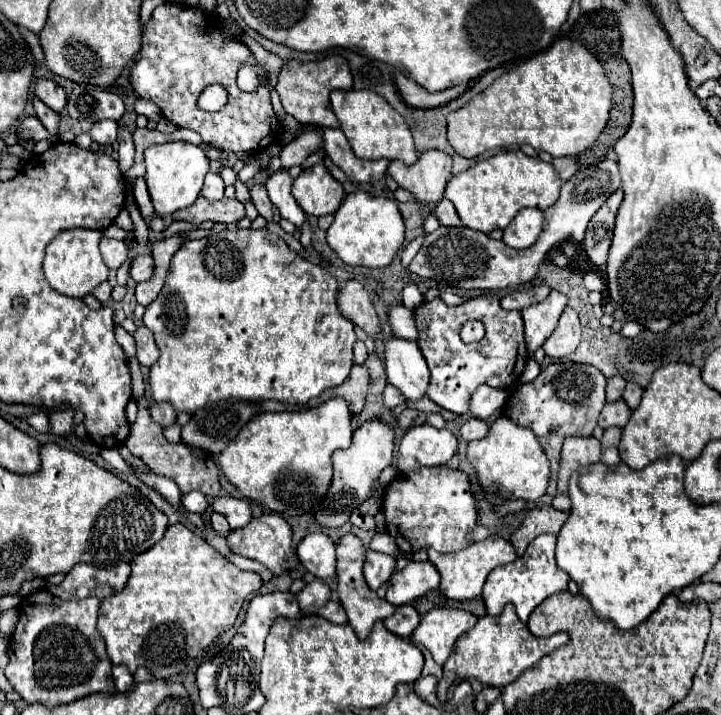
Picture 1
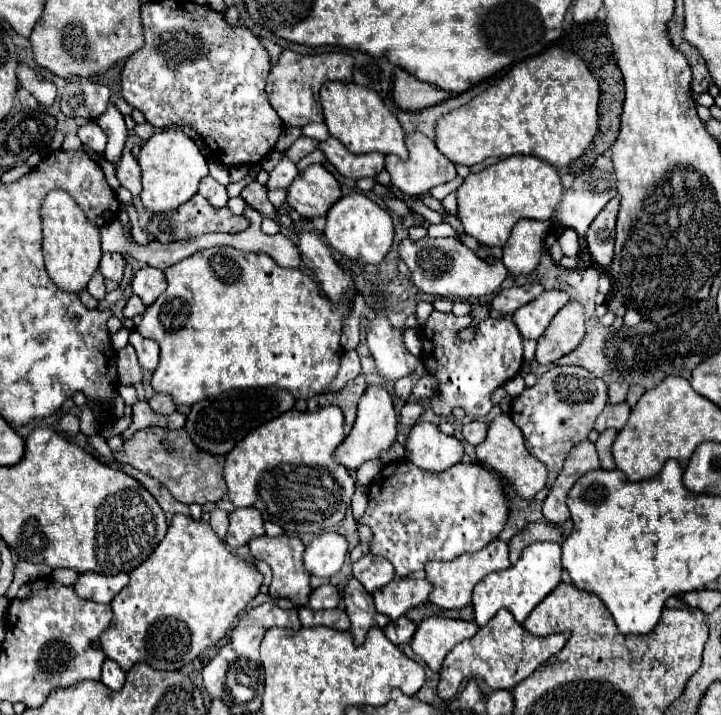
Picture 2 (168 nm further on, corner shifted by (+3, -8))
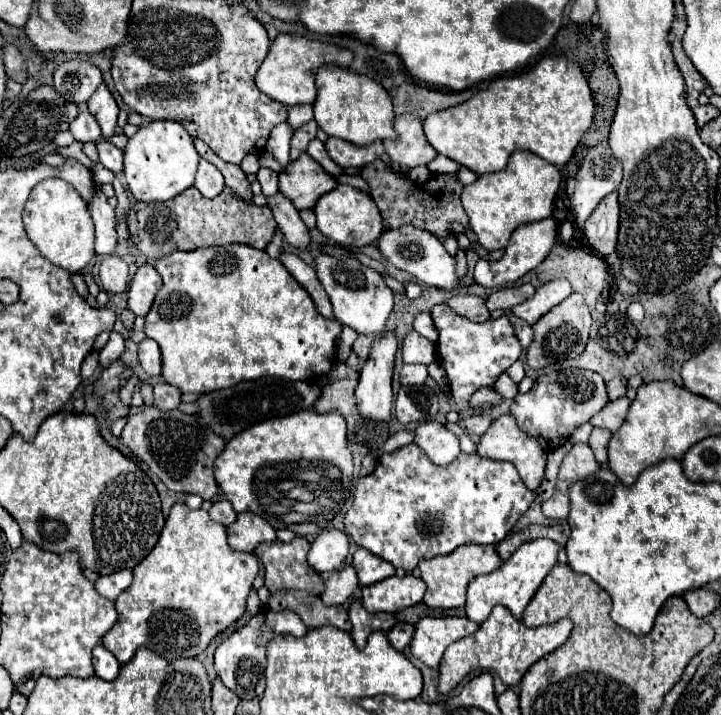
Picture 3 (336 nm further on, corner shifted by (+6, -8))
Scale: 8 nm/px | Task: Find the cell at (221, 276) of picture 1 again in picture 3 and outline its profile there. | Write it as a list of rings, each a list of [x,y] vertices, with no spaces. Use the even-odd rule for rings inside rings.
[[[247,244],[207,246],[191,252],[179,250],[159,258],[155,270],[163,278],[163,286],[145,316],[143,332],[161,348],[163,380],[177,386],[183,394],[223,390],[263,376],[311,380],[321,378],[331,370],[341,322],[321,316],[309,292],[265,250],[257,250]]]

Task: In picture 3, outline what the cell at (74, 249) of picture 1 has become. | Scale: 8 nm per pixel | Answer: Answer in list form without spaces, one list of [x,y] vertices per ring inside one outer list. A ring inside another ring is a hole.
[[[57,178],[39,182],[25,204],[23,222],[33,244],[51,264],[71,274],[77,274],[93,260],[95,256],[93,220],[87,210],[87,204],[83,202],[83,198],[79,198],[77,190],[73,190],[69,182],[61,182]]]

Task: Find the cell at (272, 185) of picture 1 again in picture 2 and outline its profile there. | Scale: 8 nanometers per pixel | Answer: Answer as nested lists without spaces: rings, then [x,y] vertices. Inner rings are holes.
[[[282,152],[282,158],[280,162],[274,166],[274,170],[270,172],[270,180],[268,180],[268,188],[288,188],[292,184],[292,180],[298,176],[298,168],[294,162],[290,162],[290,158],[284,156]]]

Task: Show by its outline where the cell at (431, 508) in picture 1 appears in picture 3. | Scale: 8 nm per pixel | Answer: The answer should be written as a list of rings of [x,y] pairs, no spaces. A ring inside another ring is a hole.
[[[409,444],[389,454],[381,454],[375,470],[369,476],[357,480],[353,506],[345,514],[345,532],[357,546],[383,558],[395,568],[413,572],[419,560],[449,554],[461,544],[501,542],[511,532],[519,516],[525,514],[533,498],[535,492],[525,488],[515,466],[509,462],[481,458],[473,452],[461,454],[449,466],[435,466],[415,444]]]

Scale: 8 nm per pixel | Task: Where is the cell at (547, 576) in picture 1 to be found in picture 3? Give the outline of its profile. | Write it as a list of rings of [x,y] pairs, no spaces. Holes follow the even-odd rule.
[[[537,538],[533,542],[525,542],[523,546],[519,546],[519,550],[507,562],[501,564],[501,568],[471,580],[469,586],[467,586],[467,604],[465,604],[467,618],[477,622],[477,624],[481,624],[491,614],[491,608],[501,604],[501,606],[509,608],[511,614],[517,620],[521,620],[523,610],[527,608],[527,604],[535,596],[535,592],[539,590],[539,586],[545,580],[545,576],[557,564],[559,550],[561,550],[561,546],[557,542],[551,542],[549,538]]]

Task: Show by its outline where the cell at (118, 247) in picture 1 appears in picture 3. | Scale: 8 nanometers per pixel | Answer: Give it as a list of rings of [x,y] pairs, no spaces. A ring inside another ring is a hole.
[[[119,256],[103,258],[101,268],[99,268],[99,280],[101,280],[101,286],[107,292],[113,292],[113,294],[125,292],[125,288],[129,284],[129,266],[127,266],[127,262]]]

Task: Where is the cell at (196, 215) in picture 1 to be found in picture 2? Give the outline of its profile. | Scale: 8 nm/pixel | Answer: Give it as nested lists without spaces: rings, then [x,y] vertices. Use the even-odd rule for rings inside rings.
[[[196,194],[194,198],[190,198],[190,202],[184,202],[182,206],[178,206],[178,210],[174,210],[174,214],[156,214],[156,216],[152,216],[146,230],[148,230],[152,240],[168,244],[168,242],[178,242],[178,240],[190,240],[190,238],[196,238],[196,236],[202,236],[202,234],[208,234],[208,232],[238,234],[238,232],[246,230],[248,226],[250,226],[248,218],[232,214],[228,206],[214,208],[206,202],[206,198]]]

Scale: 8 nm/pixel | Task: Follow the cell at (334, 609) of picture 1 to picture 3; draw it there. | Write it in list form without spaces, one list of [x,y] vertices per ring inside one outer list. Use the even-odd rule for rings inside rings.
[[[283,592],[273,594],[267,602],[267,608],[271,610],[293,610],[301,616],[307,628],[319,628],[325,624],[331,624],[341,630],[351,630],[351,622],[347,616],[345,606],[325,606],[319,596],[311,596],[307,592]]]

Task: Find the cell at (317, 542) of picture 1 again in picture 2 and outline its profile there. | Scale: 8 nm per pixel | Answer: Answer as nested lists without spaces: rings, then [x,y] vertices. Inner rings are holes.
[[[336,532],[320,534],[306,546],[304,568],[312,576],[330,578],[342,568],[346,552],[348,552],[348,542],[342,534]]]

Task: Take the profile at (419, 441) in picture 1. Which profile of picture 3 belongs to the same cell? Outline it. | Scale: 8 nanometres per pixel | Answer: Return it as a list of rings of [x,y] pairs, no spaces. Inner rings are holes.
[[[423,422],[415,430],[415,444],[437,466],[447,466],[461,454],[459,438],[439,422]]]

